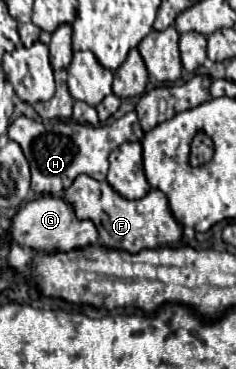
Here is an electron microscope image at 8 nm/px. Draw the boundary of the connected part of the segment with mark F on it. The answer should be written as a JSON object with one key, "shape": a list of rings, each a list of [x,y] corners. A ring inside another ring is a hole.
{"shape":[[[78,176],[64,192],[64,200],[72,206],[78,220],[92,220],[102,244],[114,250],[140,252],[144,248],[162,248],[182,238],[182,226],[174,220],[168,200],[160,190],[150,190],[140,200],[126,200],[112,190],[108,182],[98,182],[90,176]]]}

